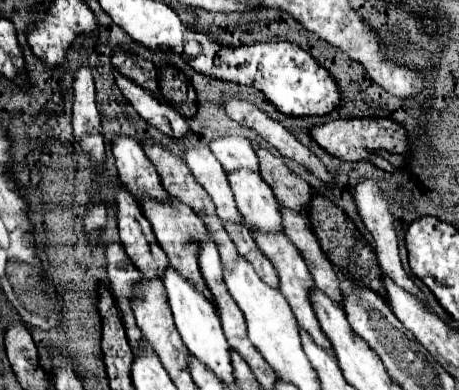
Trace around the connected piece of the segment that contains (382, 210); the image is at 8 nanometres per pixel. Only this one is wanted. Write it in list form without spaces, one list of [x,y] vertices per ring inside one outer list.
[[[363,179],[355,189],[353,189],[353,199],[357,205],[357,211],[365,223],[365,227],[371,231],[373,239],[375,239],[375,251],[379,257],[379,265],[383,269],[385,275],[389,275],[399,287],[407,289],[409,293],[415,293],[421,301],[425,301],[423,293],[413,285],[413,281],[409,279],[409,275],[403,271],[401,261],[399,261],[399,249],[397,249],[397,235],[395,235],[395,227],[393,227],[393,213],[389,211],[389,201],[385,199],[379,183],[375,179]]]

